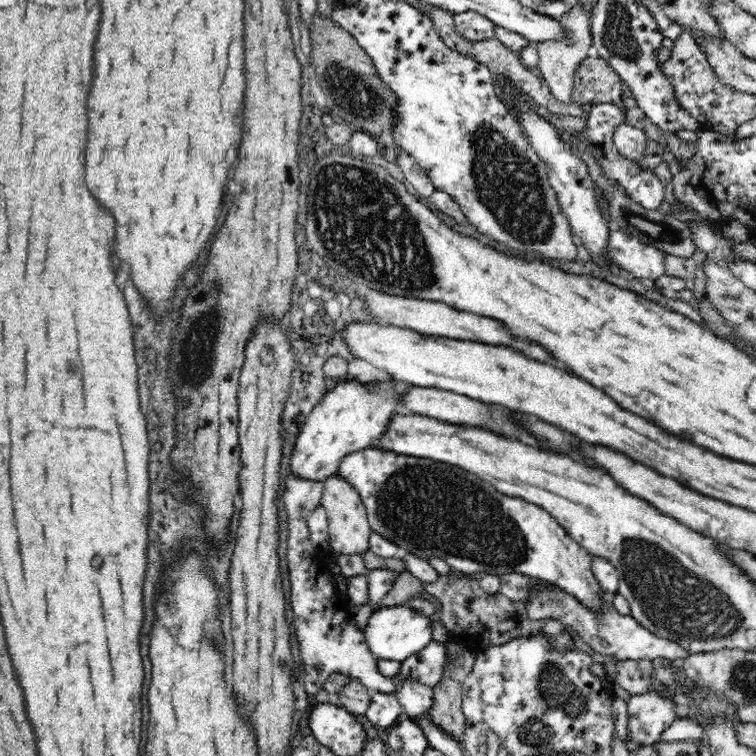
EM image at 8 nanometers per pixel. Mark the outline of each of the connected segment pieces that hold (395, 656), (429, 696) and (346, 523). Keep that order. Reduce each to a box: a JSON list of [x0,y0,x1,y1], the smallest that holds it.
[[363,605,433,662],[394,681,434,720],[321,476,373,588]]

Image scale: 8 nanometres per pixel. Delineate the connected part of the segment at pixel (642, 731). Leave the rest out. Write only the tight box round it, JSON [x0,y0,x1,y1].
[627,692,676,748]

